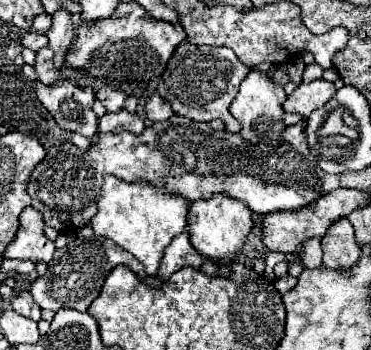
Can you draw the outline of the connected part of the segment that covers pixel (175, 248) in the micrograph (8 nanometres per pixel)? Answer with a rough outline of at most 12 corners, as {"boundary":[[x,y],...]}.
{"boundary":[[188,233],[178,235],[162,255],[158,279],[166,281],[178,269],[200,269],[202,257]]}

